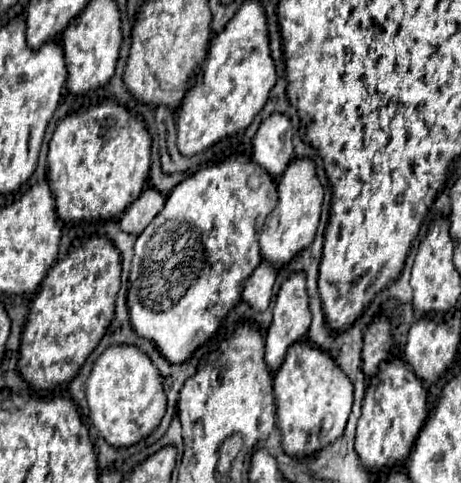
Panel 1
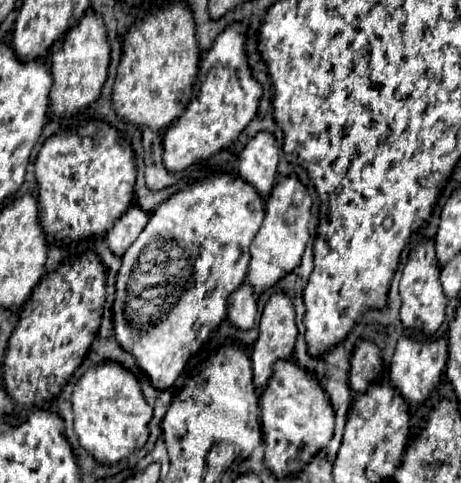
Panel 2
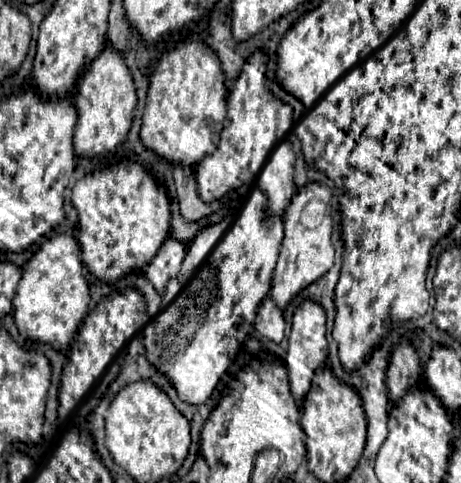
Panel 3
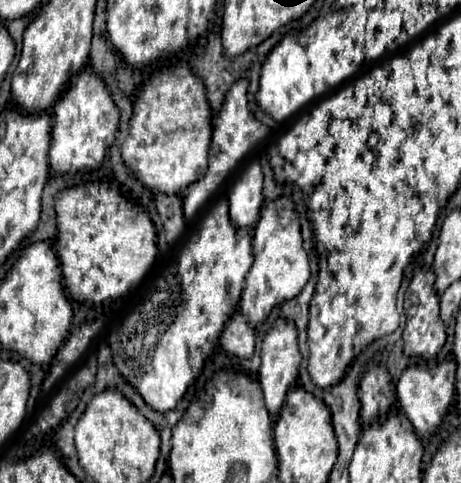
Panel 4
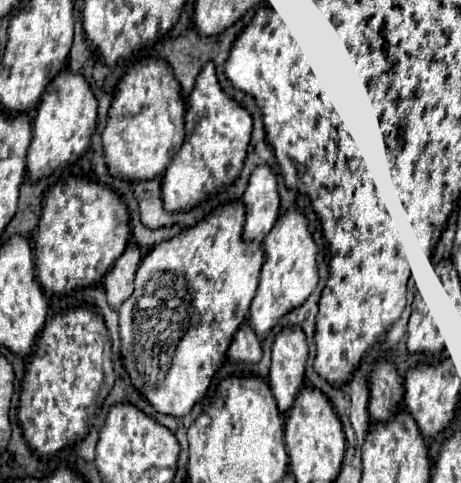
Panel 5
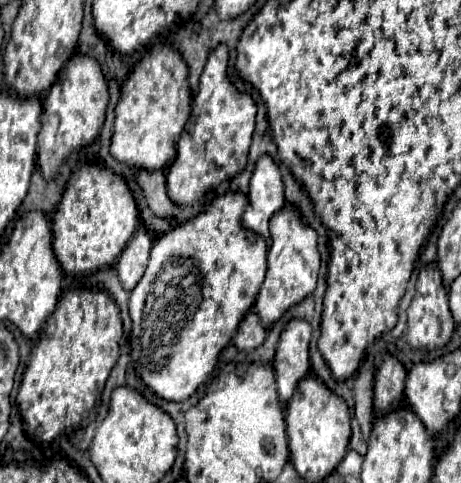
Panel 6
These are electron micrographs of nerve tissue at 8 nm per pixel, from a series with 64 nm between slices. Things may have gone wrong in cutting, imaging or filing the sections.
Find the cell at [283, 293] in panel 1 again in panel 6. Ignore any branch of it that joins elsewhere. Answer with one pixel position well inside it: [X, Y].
[293, 362]

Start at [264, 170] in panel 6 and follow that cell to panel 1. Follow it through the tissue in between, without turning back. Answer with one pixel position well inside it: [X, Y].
[272, 149]

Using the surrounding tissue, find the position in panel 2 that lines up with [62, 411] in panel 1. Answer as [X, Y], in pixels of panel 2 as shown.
[47, 424]

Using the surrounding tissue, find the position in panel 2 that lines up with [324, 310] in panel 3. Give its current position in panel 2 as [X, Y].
[295, 307]

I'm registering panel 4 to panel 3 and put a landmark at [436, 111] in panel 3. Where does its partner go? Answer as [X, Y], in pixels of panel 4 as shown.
[413, 126]

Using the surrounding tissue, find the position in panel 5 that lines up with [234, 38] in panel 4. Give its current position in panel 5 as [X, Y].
[204, 20]

